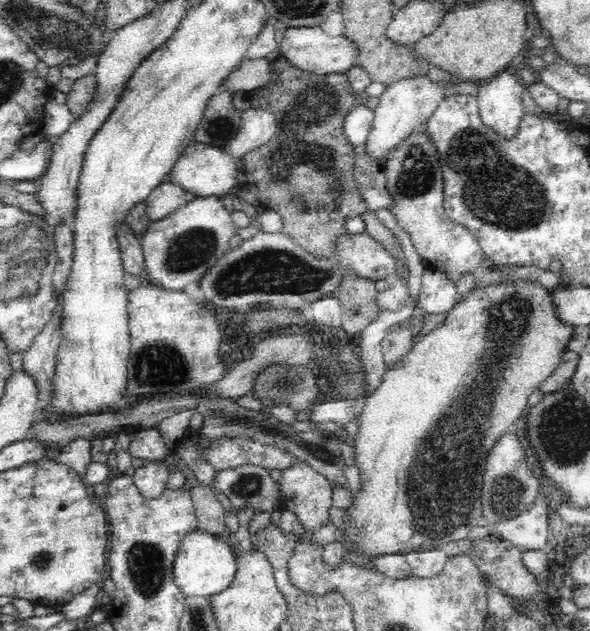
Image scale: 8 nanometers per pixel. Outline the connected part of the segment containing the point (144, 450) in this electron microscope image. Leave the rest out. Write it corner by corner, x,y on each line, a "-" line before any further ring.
155,429
151,430
132,430
132,443
130,444
131,457
148,459
151,461
169,460
175,465
178,457
175,451
165,448
165,444
161,442
161,436

